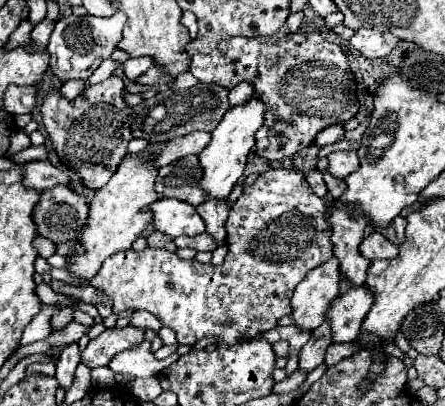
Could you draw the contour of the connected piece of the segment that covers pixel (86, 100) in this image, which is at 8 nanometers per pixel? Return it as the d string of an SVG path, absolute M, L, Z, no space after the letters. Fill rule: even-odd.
M111 76L101 84L89 86L75 100L65 100L59 90L49 90L41 106L43 124L47 130L47 138L53 144L59 160L77 172L83 186L91 190L99 190L105 182L115 174L121 158L127 152L127 144L133 138L129 132L129 106L123 102L127 78Z

